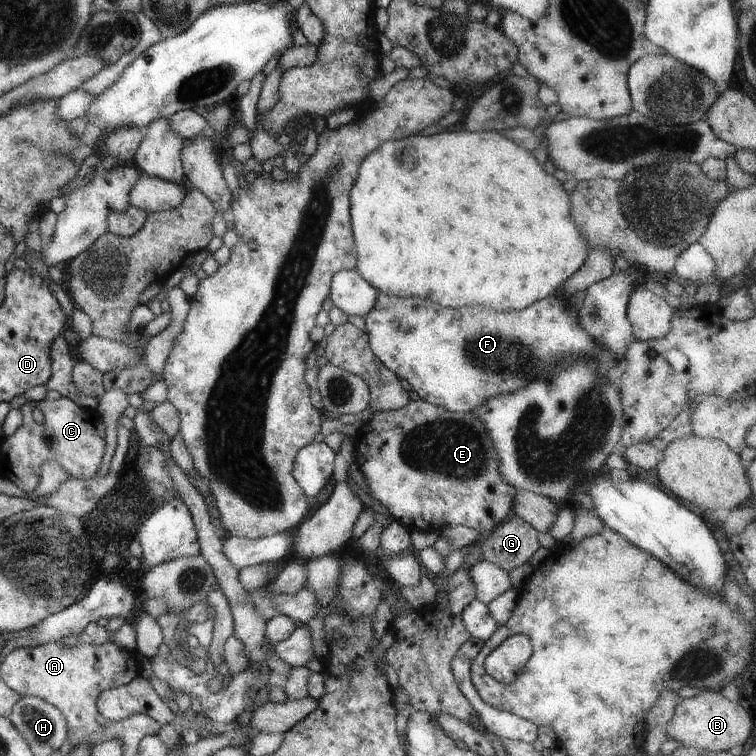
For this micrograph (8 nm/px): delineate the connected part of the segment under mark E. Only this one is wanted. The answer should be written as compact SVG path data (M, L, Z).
M423 399L409 400L405 406L401 406L399 409L375 411L372 413L371 419L365 423L363 422L355 432L355 437L357 440L353 444L355 453L354 462L363 476L371 498L377 500L387 510L392 519L398 521L411 532L415 530L440 532L447 526L457 526L460 524L461 526L477 530L481 534L481 537L484 537L498 523L504 521L512 514L512 500L517 491L512 486L503 482L499 476L493 442L491 442L491 438L487 438L487 430L483 426L483 422L479 422L479 418L475 418L475 414L471 414L471 412L451 412Z

